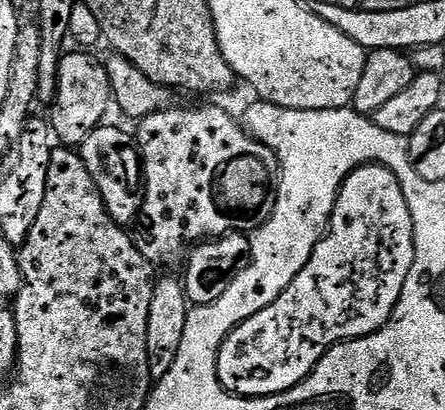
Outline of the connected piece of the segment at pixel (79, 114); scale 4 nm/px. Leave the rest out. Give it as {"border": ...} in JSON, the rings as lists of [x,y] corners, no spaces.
{"border":[[[76,49],[71,53],[66,52],[60,61],[59,75],[57,76],[57,93],[49,116],[49,123],[54,133],[67,147],[79,147],[97,126],[106,120],[106,113],[111,108],[113,96],[110,78],[106,64],[93,52],[85,49]]]}

